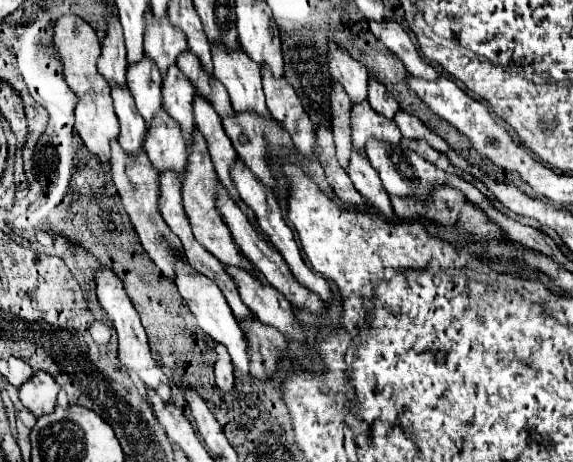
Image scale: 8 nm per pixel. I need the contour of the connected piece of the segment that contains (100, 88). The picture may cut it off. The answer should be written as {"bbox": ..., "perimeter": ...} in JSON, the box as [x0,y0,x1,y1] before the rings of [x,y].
{"bbox":[53,16,119,162],"perimeter":[[[65,16],[55,24],[53,42],[63,62],[65,80],[69,88],[79,96],[79,104],[75,108],[75,130],[91,154],[97,154],[101,162],[109,162],[109,142],[111,138],[119,136],[119,122],[111,102],[111,88],[107,80],[97,72],[97,58],[101,54],[99,38],[95,30],[79,16]]]}

